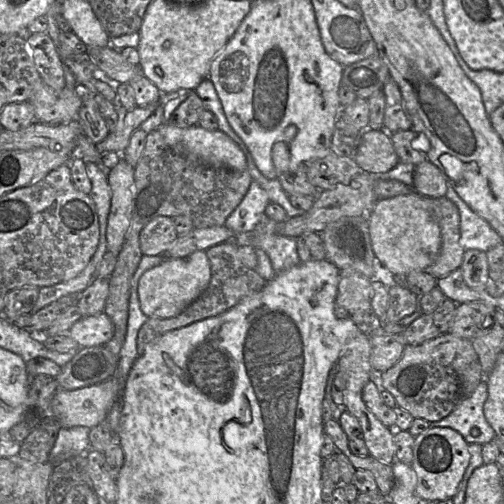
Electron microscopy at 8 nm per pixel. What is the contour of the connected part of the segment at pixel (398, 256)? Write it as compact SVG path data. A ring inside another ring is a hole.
M417 191L377 200L368 225L372 248L382 265L398 278L412 271L424 271L437 259L441 245L440 209L437 198Z

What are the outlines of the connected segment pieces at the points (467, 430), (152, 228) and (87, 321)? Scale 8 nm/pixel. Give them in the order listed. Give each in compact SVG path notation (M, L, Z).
M482 380L477 388L461 399L454 410L440 421L430 422L431 428L452 428L459 432L468 444L484 445L496 437L496 433L484 416L484 404L488 397L488 384Z
M158 216L148 222L140 232L140 249L143 255L163 255L178 238L173 218Z
M100 313L83 317L75 322L67 333L79 348L105 345L114 335L114 325L111 319Z

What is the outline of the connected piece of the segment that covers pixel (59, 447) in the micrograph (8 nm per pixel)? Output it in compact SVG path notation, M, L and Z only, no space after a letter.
M84 426L61 427L49 453L48 462L55 466L69 458L85 454L90 449L89 430L90 428Z

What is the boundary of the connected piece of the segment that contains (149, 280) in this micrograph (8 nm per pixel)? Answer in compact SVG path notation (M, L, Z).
M202 250L195 251L185 258L164 258L161 264L144 272L143 275L139 279L138 297L139 297L139 304L140 304L141 311L148 318L166 319L166 318L172 318L172 317L178 316L206 290L210 282L210 278L211 278L211 265L207 257L206 251L202 251Z

